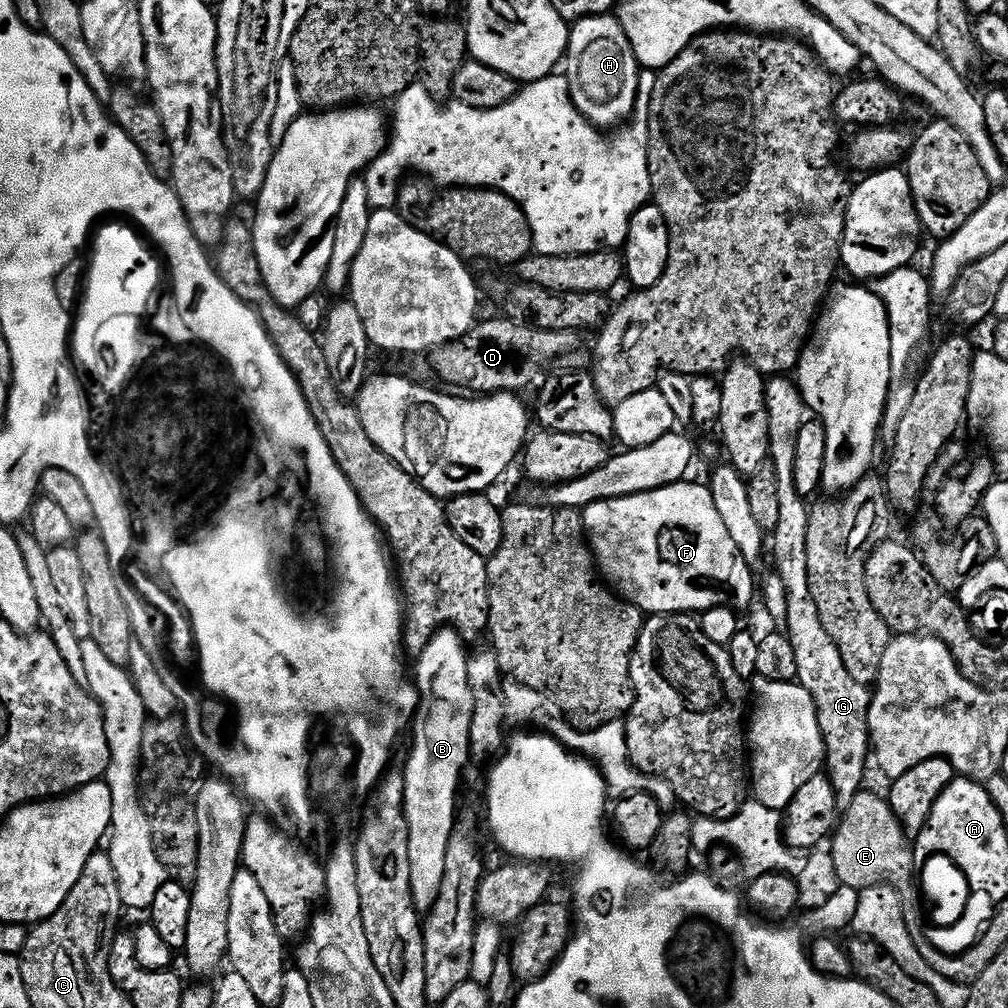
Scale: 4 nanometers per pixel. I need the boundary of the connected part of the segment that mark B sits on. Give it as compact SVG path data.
M455 630L435 632L428 644L418 654L414 683L424 717L416 728L408 761L402 765L404 774L404 813L410 830L410 890L417 912L427 914L436 904L442 890L442 874L446 874L446 846L450 846L450 834L456 825L456 795L460 792L460 775L470 761L472 747L472 711L475 708L470 679L470 652L464 649L466 641Z

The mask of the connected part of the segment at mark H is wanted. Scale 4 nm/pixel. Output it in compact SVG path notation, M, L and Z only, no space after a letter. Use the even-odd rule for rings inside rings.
M615 15L584 16L571 25L566 53L568 89L574 106L601 130L620 124L640 100L642 69L636 61L630 38Z

